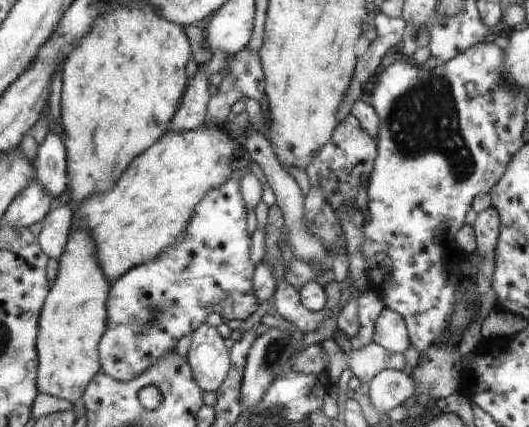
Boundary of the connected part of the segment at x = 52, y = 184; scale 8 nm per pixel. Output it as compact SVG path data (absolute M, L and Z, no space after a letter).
M49 133L46 140L39 146L36 156L37 178L50 191L55 199L61 198L65 190L70 188L70 172L68 169L68 152L64 138Z

